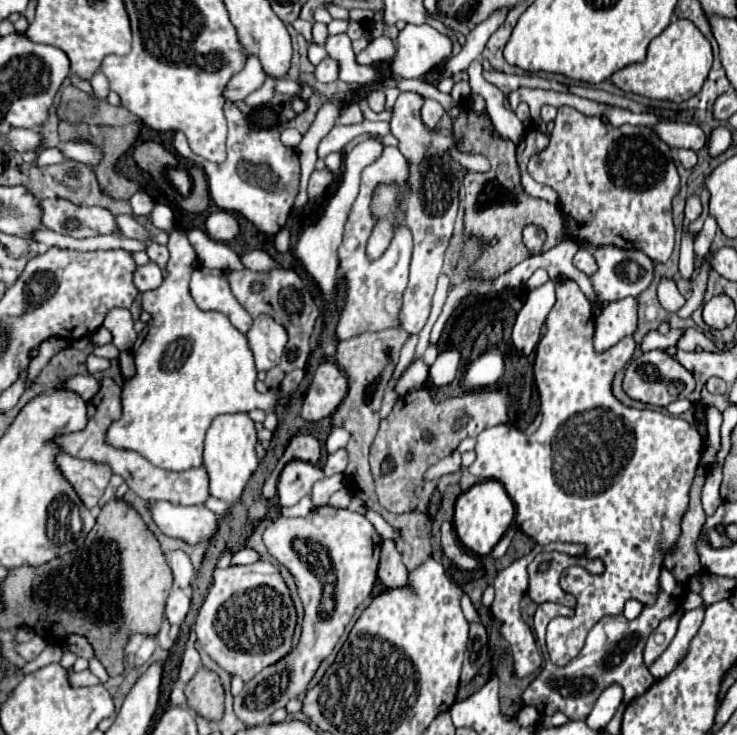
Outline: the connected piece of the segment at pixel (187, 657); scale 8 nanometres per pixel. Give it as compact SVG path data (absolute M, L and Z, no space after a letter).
M188 646L182 654L182 664L180 664L180 682L188 682L198 670L202 668L200 654L194 646Z

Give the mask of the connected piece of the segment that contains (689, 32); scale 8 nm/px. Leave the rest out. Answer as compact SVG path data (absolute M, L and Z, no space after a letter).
M674 20L648 46L648 56L640 64L630 64L612 74L614 86L624 92L634 92L652 100L684 102L700 92L712 68L712 46L690 20Z

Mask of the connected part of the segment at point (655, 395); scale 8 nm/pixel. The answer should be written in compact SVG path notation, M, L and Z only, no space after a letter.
M652 350L642 354L640 358L632 360L632 364L626 368L624 376L624 392L642 404L650 406L668 406L670 402L676 402L680 398L688 398L694 392L694 376L672 356L668 356L664 350Z

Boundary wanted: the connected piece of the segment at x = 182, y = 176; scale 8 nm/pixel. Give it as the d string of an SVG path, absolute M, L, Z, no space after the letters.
M170 168L170 170L168 170L168 178L170 178L170 182L180 190L182 196L184 196L184 194L190 194L192 184L190 184L190 178L188 178L188 174L186 174L184 170L180 170L180 168Z

